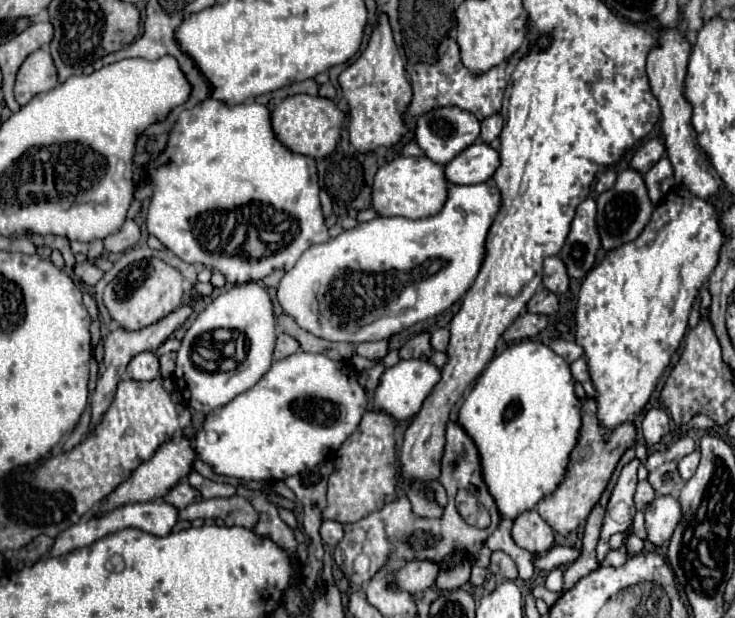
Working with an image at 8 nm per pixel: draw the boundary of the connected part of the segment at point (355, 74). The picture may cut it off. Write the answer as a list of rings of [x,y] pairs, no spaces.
[[[378,11],[378,25],[370,35],[368,47],[352,65],[348,65],[338,75],[342,95],[350,107],[348,113],[350,143],[362,153],[374,151],[380,145],[392,147],[406,133],[402,115],[412,99],[412,89],[406,79],[405,59],[400,55],[402,53],[396,45],[395,38],[392,37],[388,15]]]

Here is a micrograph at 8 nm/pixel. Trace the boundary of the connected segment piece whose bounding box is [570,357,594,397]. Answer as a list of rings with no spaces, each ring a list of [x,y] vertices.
[[[584,357],[576,359],[576,361],[570,365],[570,371],[572,371],[574,381],[582,383],[586,395],[588,395],[588,397],[594,397],[594,387],[592,387],[592,383],[590,383],[590,375],[588,375],[588,371],[586,371],[586,359],[584,359]]]

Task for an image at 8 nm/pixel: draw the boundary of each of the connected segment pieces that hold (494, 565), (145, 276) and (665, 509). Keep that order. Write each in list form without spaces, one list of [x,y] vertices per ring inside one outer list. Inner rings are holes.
[[[494,551],[490,557],[490,571],[498,577],[498,579],[516,579],[518,571],[516,571],[516,563],[512,561],[510,555],[506,555],[504,551]]]
[[[150,257],[136,261],[122,269],[104,289],[104,305],[108,307],[112,319],[126,329],[142,329],[158,319],[166,317],[170,311],[180,307],[184,287],[182,287],[182,273],[162,259]]]
[[[660,495],[654,497],[652,503],[648,503],[648,507],[644,509],[644,517],[648,541],[654,545],[662,545],[670,541],[670,535],[674,533],[682,517],[682,509],[678,499],[674,499],[672,495]]]

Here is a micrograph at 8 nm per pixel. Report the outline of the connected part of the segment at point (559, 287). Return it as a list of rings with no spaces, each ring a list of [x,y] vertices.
[[[548,257],[544,261],[544,285],[552,293],[568,291],[568,275],[560,257]]]

